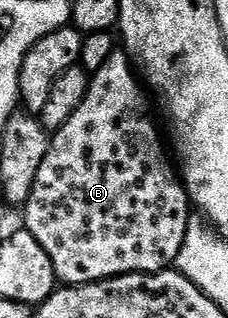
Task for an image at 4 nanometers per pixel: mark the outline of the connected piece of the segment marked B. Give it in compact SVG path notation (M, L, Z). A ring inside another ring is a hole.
M113 53L109 56L109 60L105 60L105 68L91 75L89 92L85 92L85 100L81 100L81 108L77 108L77 112L73 112L73 116L65 120L60 130L50 135L51 143L45 152L45 160L41 160L41 168L37 168L37 180L33 180L33 188L29 192L21 213L27 221L24 222L25 229L33 236L33 240L37 240L37 244L41 244L41 248L45 248L49 260L53 260L53 272L56 279L63 286L87 286L91 282L103 282L107 278L116 278L122 274L158 274L160 270L174 267L177 252L181 252L187 223L193 217L193 203L187 196L187 187L183 184L172 155L169 150L169 155L167 155L167 150L163 147L163 138L159 135L159 126L155 123L154 116L151 115L151 106L147 103L146 93L148 94L148 91L131 59L126 53Z

